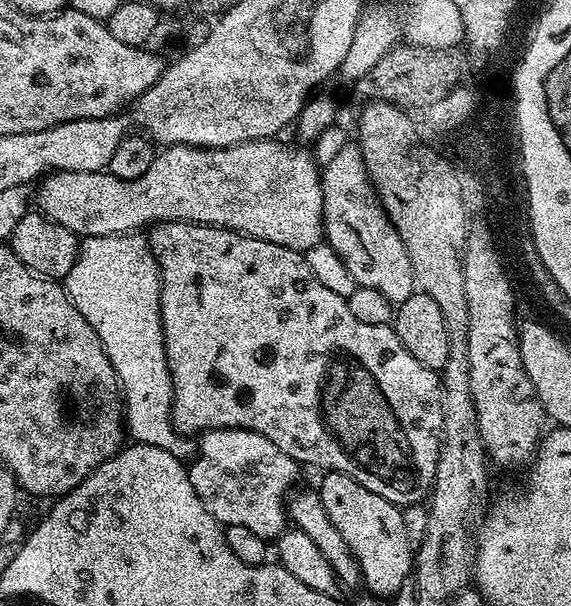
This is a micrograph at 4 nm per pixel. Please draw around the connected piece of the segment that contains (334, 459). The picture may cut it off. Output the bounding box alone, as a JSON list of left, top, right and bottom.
[146,223,444,509]

